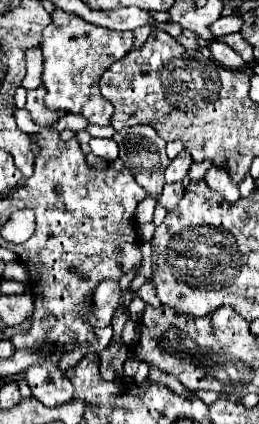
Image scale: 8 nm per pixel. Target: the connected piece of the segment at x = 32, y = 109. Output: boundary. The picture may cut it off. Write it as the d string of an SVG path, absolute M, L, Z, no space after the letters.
M38 86L36 90L28 92L28 102L26 102L26 106L24 106L24 108L30 112L32 122L38 124L38 126L50 126L50 124L54 124L58 118L64 116L64 112L62 112L62 114L60 114L60 112L52 112L52 110L46 108L44 100L42 100L42 102L38 100L38 96L44 96L44 94L46 94L44 86Z

